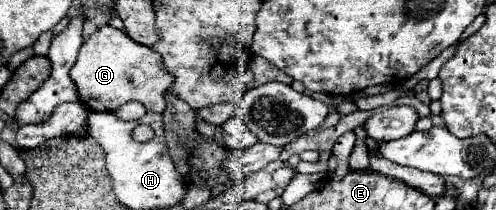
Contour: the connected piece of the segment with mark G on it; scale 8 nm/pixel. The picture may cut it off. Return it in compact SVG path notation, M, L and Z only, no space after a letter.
M110 25L100 27L88 41L82 43L78 59L70 69L70 79L78 89L80 103L90 111L116 111L124 103L138 101L154 113L160 113L160 105L164 105L164 91L168 91L174 81L152 47L132 41L124 31Z

